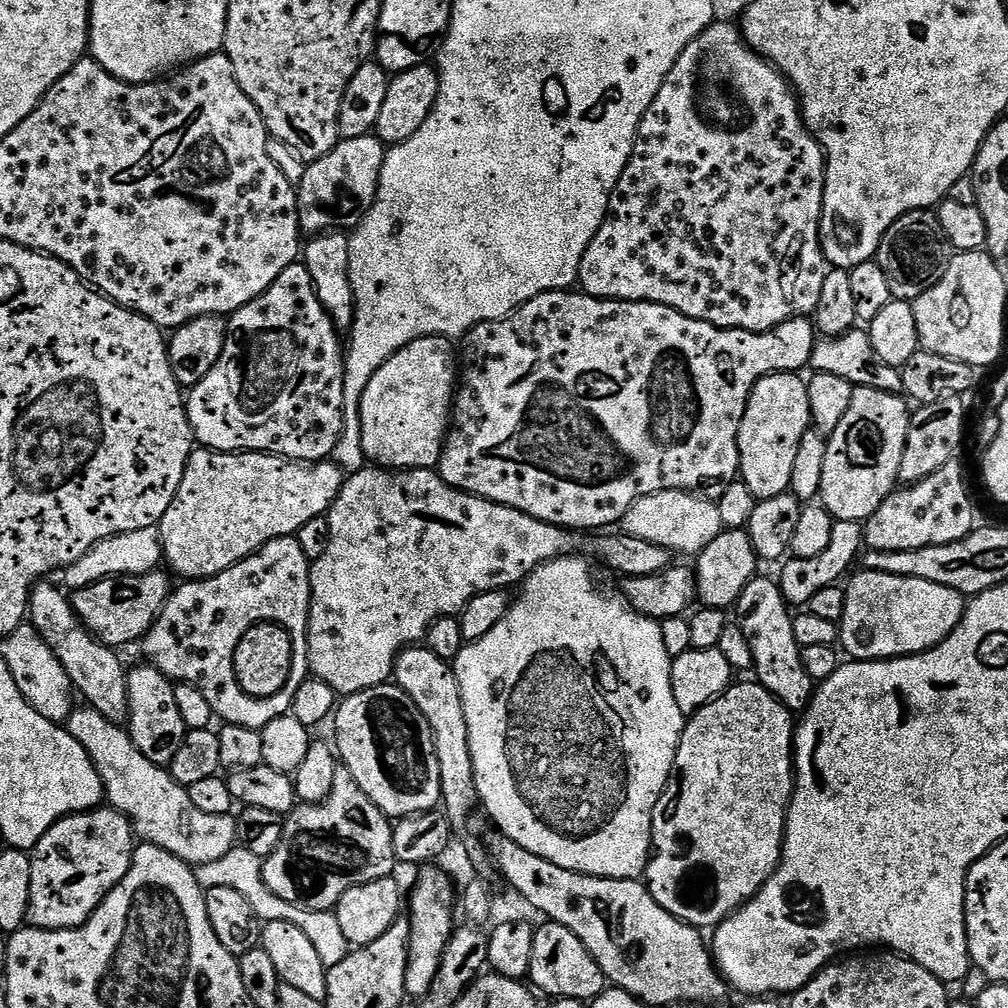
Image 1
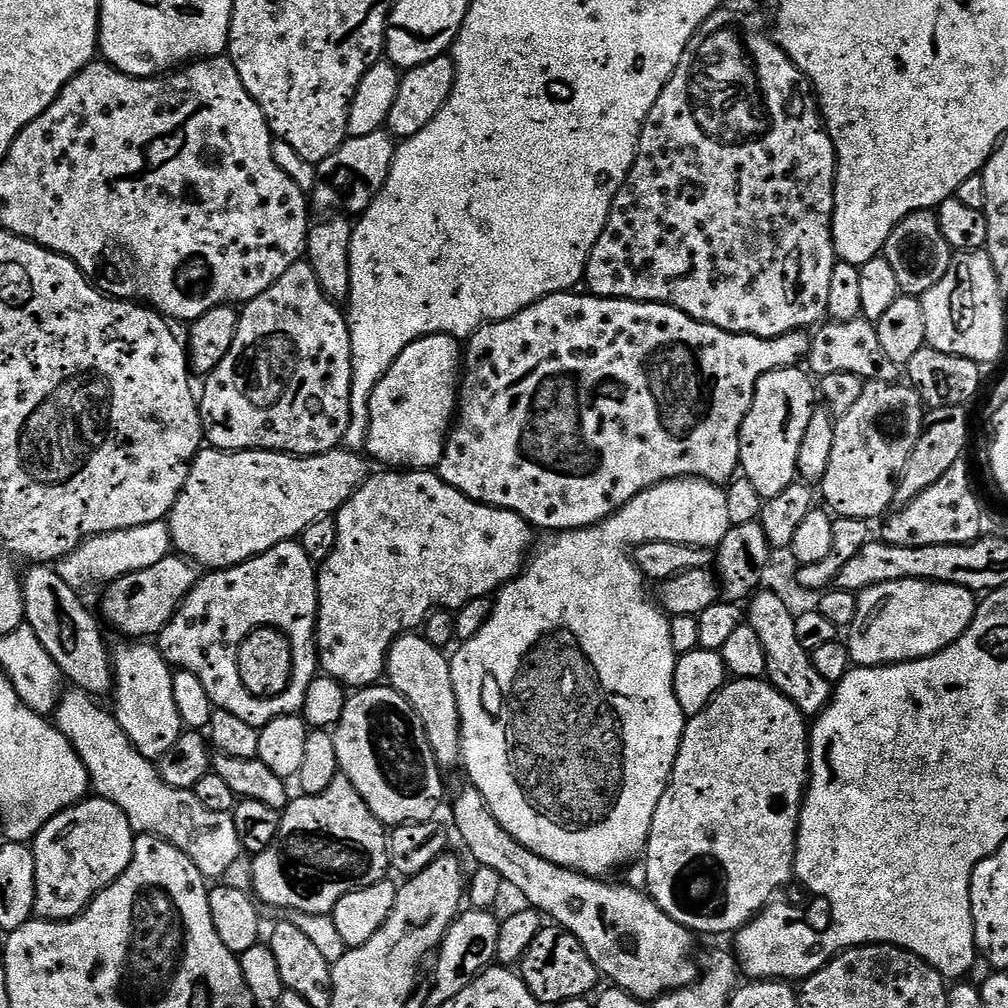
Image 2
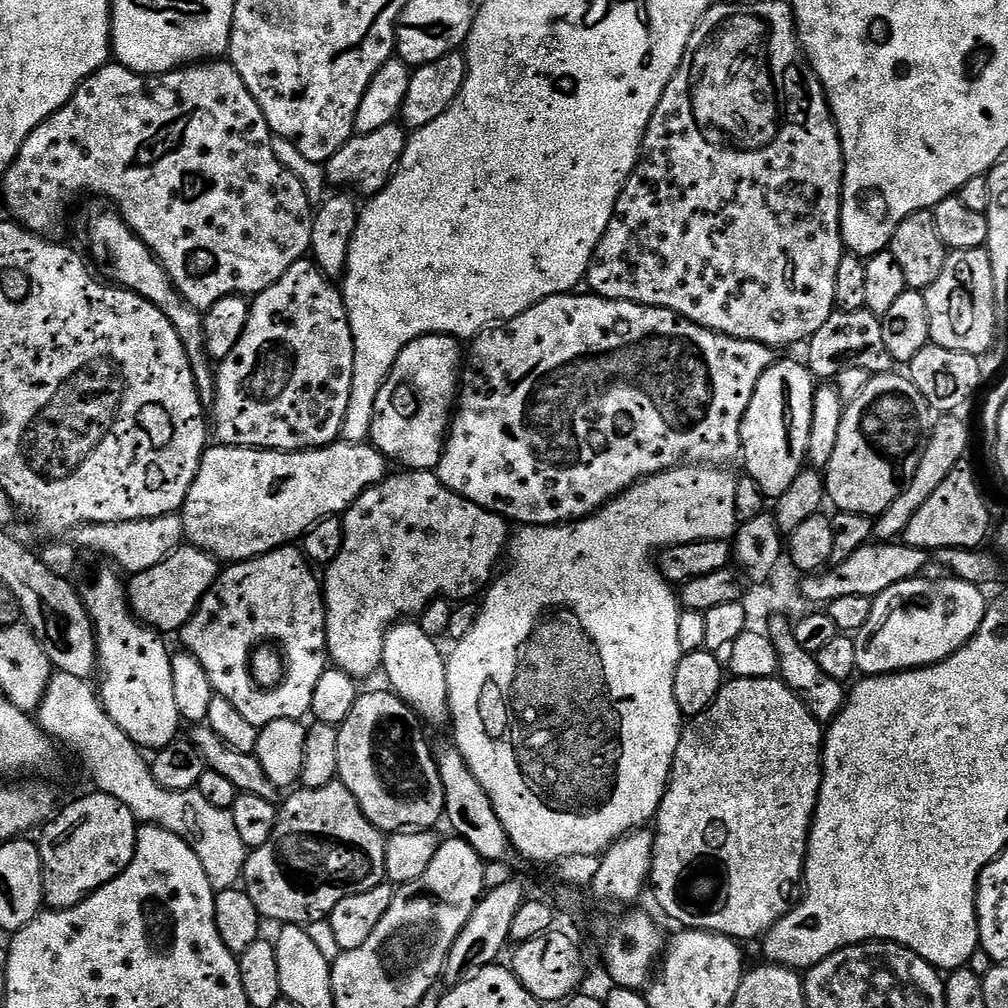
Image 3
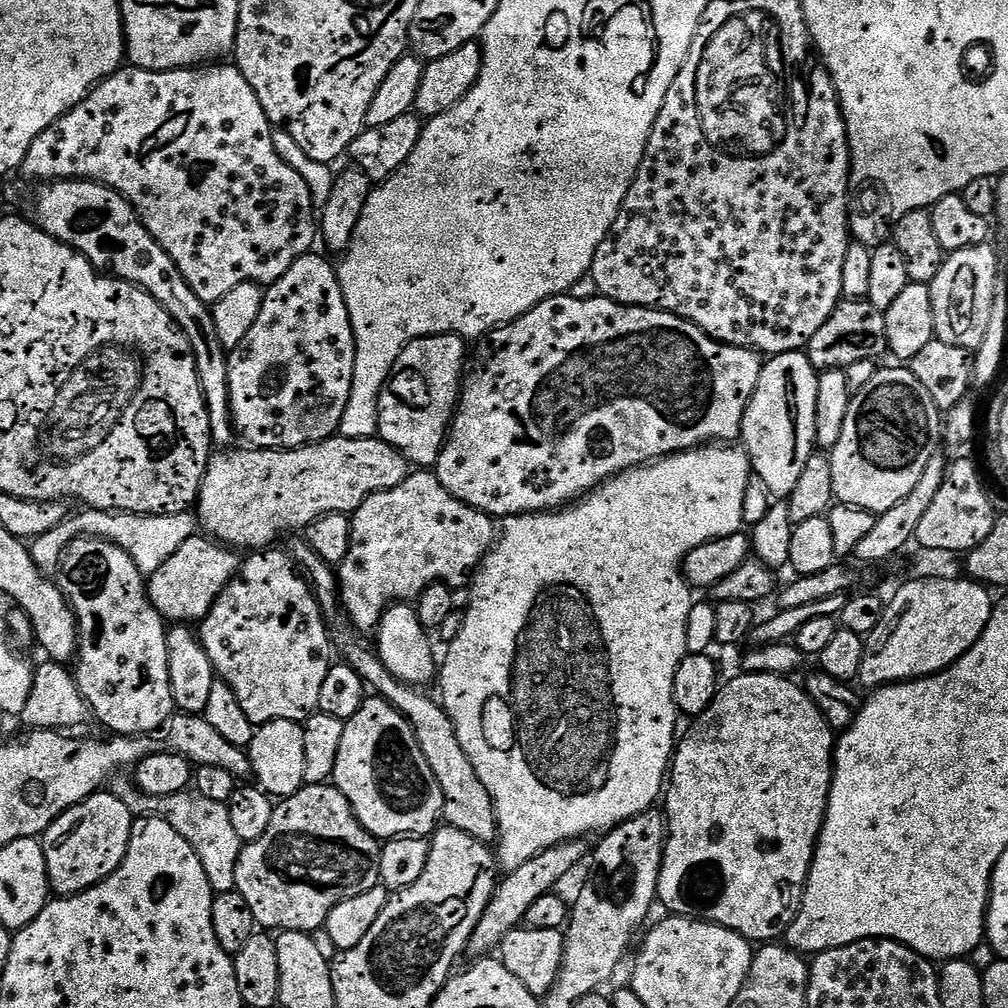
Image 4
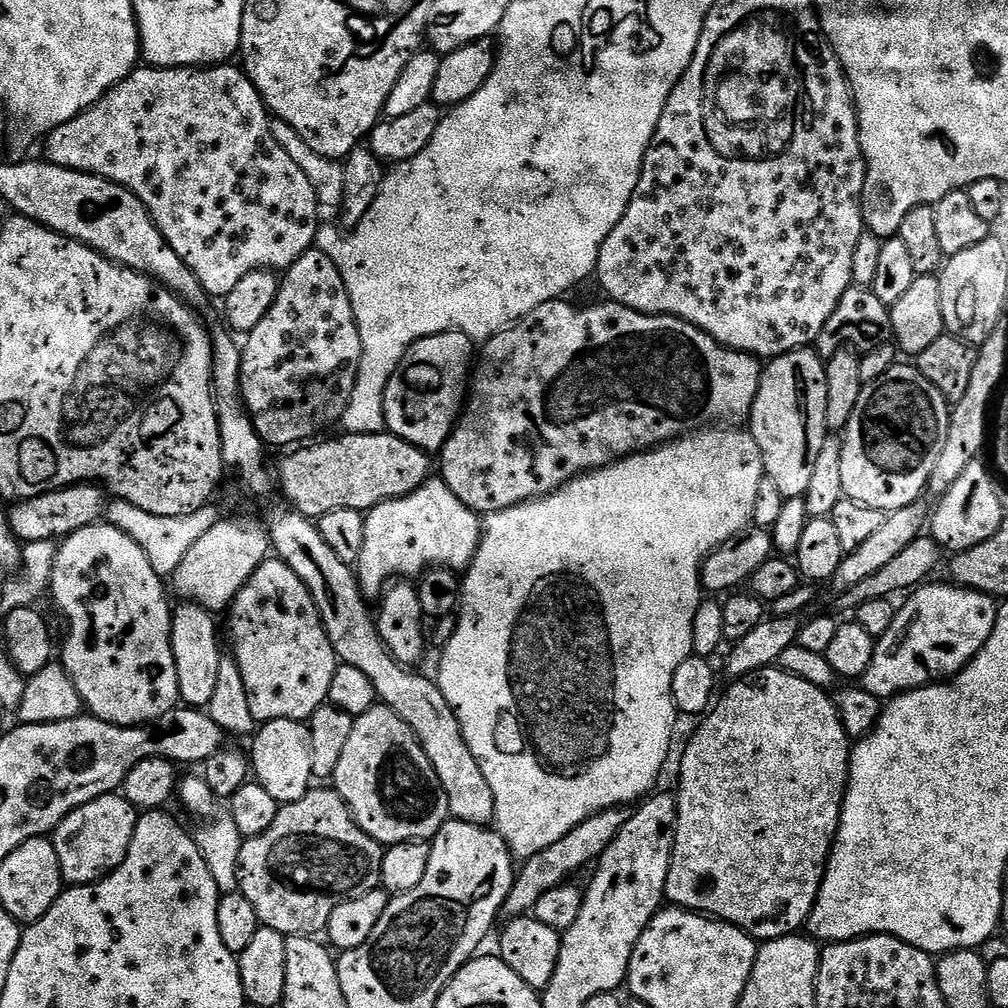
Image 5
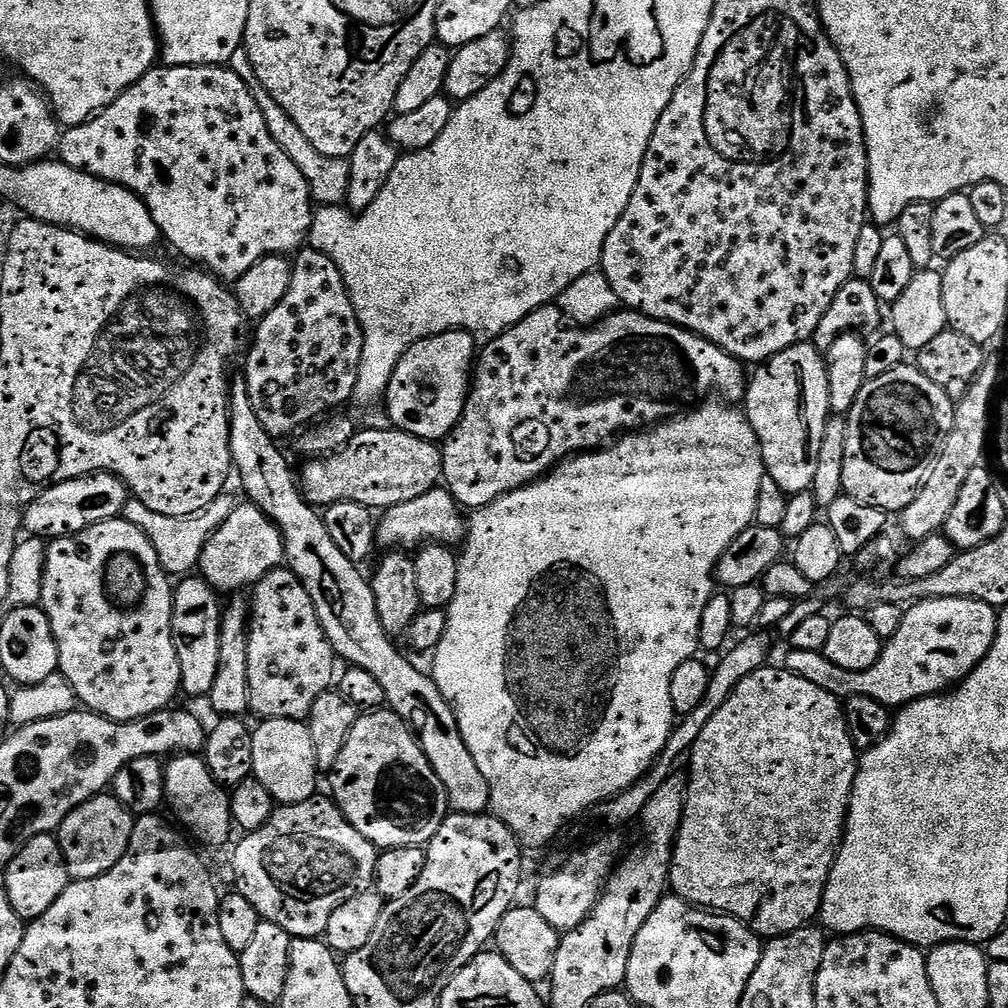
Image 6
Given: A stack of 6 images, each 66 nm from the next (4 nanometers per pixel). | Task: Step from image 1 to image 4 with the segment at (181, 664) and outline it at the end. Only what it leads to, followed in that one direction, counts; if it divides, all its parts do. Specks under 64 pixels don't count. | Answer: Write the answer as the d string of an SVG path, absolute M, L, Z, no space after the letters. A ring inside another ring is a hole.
M256 550L251 553L249 560L245 559L240 565L240 571L236 577L222 590L220 597L214 602L214 606L205 614L198 624L200 644L206 650L210 662L214 666L217 677L232 685L236 697L242 702L242 710L246 710L246 716L269 716L271 720L294 720L303 722L320 707L320 695L322 684L326 682L326 674L332 669L334 663L334 640L328 636L326 617L321 609L320 601L316 599L316 593L310 587L309 581L298 571L293 557L284 552L272 552L276 550Z

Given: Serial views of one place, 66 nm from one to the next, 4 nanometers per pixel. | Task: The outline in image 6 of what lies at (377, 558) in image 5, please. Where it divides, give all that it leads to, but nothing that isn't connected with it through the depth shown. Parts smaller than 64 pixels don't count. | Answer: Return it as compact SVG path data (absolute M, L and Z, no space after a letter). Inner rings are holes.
M444 486L431 488L429 492L422 494L422 498L413 498L411 502L402 502L402 506L387 509L379 517L376 529L376 543L384 550L415 550L425 544L456 546L465 536L465 513Z

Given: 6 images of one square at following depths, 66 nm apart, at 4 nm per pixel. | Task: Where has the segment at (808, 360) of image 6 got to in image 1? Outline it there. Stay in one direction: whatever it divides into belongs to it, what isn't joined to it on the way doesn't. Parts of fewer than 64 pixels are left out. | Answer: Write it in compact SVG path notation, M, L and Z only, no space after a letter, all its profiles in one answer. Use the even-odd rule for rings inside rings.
M773 372L770 376L763 376L763 378L754 386L754 390L748 399L746 414L742 418L740 429L738 430L738 450L740 451L739 479L743 480L746 486L750 486L750 490L756 495L757 501L762 501L766 498L774 498L778 494L789 491L792 487L792 483L790 482L790 473L794 471L794 457L798 454L798 442L802 442L802 434L809 432L812 422L812 415L810 414L810 398L808 397L808 386L805 377L802 377L803 375L793 374L791 372Z

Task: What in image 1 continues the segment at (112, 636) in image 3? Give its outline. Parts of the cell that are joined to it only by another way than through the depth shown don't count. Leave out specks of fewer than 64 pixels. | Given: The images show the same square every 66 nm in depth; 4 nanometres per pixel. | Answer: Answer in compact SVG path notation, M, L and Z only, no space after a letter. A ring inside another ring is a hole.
M151 666L131 669L128 672L128 732L132 735L134 746L150 758L150 762L161 766L171 765L178 754L178 746L182 746L186 729L182 722L182 714L178 710L178 702L174 702L176 689L173 681L167 680L161 672Z

